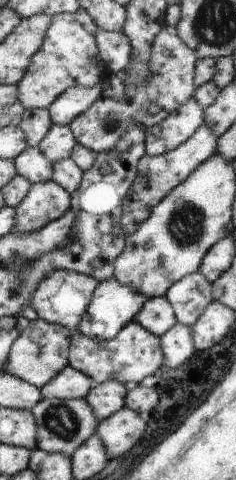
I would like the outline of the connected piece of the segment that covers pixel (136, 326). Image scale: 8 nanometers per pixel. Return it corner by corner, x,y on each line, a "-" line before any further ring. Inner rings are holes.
136,320
126,325
112,340
101,337
87,336
80,330
74,331
71,345
71,364
87,376
90,376
98,385
108,380
116,380
124,384
140,383
144,377
154,375
162,359
165,359
160,349
160,339
156,334
146,331

